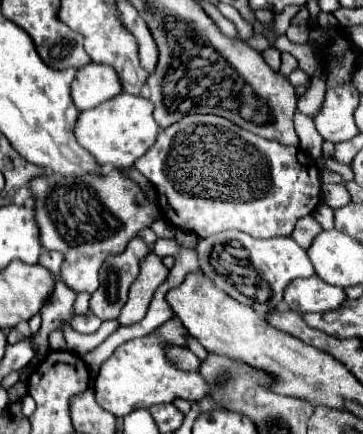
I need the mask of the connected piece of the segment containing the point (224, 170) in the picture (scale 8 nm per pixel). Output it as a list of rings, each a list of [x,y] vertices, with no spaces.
[[[189,114],[183,120],[161,130],[153,148],[135,162],[135,168],[155,184],[157,204],[167,222],[201,238],[213,236],[223,230],[239,230],[253,238],[289,236],[297,220],[311,214],[321,202],[319,170],[303,150],[259,138],[257,134],[239,128],[227,118],[213,114]]]

